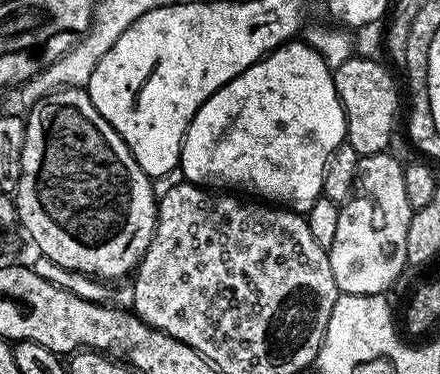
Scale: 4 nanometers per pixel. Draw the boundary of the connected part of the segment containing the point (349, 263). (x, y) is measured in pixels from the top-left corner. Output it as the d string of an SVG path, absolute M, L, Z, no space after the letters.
M390 152L381 154L364 154L358 159L358 175L354 181L354 193L350 195L347 202L341 203L340 221L336 224L336 236L332 240L332 244L328 247L330 263L332 264L332 276L336 280L339 291L343 294L380 294L385 295L386 289L397 280L402 274L402 269L407 269L406 249L408 248L408 224L410 223L410 215L412 211L408 204L408 196L404 193L404 166L398 163L396 159L390 155Z

